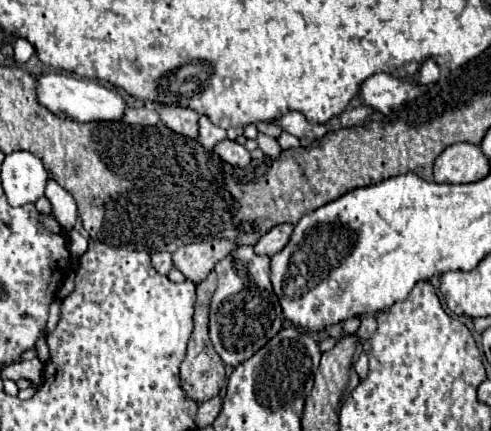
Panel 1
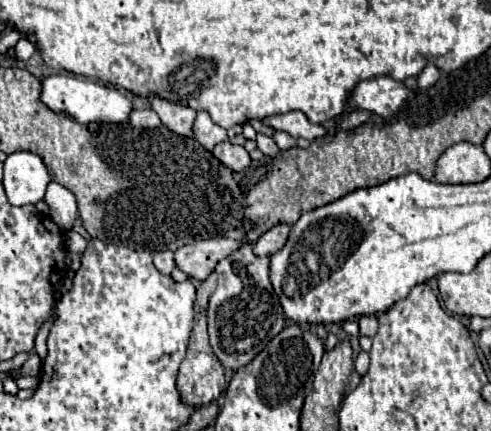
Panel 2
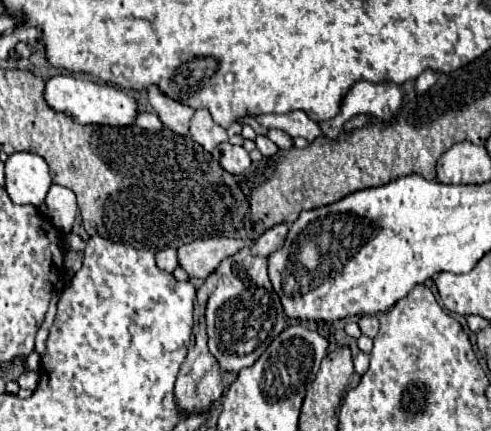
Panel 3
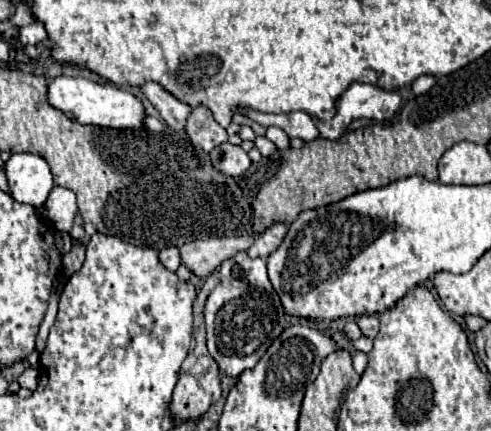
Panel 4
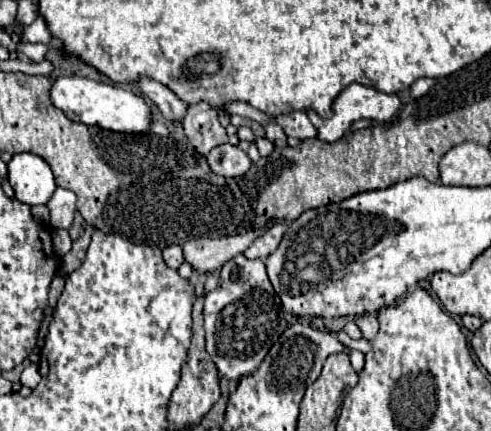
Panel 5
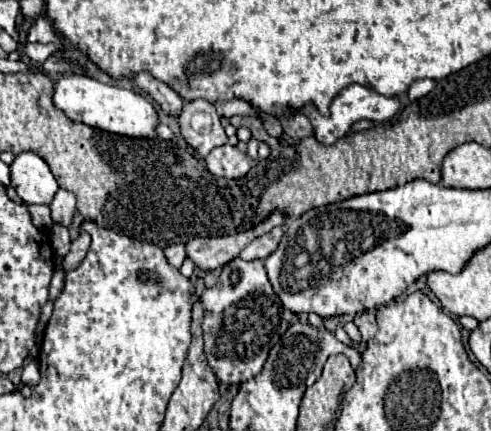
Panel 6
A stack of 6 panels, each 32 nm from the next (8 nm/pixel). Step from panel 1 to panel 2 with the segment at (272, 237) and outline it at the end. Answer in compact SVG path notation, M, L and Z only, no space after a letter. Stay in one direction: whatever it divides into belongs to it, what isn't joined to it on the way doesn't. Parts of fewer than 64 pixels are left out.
M276 224L266 234L262 234L258 238L258 242L252 246L254 254L256 256L270 256L270 254L278 252L286 244L288 232L290 232L290 226L288 224Z

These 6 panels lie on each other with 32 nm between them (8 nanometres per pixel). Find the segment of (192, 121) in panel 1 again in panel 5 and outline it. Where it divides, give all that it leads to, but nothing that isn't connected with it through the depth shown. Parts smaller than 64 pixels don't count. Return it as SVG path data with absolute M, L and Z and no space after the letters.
M140 76L138 78L138 88L160 108L160 112L174 122L180 122L184 116L184 108L188 108L186 102L182 102L168 86L148 78L148 76Z

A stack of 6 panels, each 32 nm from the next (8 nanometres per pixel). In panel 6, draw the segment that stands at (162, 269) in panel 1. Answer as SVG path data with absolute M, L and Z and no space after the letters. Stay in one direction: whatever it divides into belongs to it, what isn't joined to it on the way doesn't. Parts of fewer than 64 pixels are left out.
M172 244L172 246L168 246L168 248L164 250L164 254L168 256L168 262L170 262L172 266L180 268L182 262L184 262L184 258L186 258L186 246L184 246L184 244Z

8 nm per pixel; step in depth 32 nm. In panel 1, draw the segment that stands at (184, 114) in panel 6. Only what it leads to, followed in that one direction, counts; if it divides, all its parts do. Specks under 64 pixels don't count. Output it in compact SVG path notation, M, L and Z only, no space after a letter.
M200 114L200 120L198 120L198 142L212 150L218 142L222 142L226 138L226 130L220 128L220 126L214 126L206 114Z

